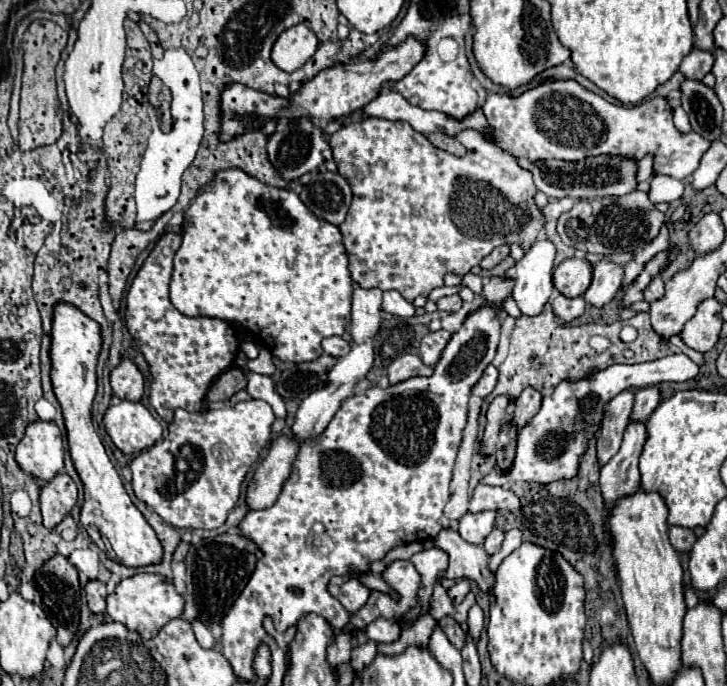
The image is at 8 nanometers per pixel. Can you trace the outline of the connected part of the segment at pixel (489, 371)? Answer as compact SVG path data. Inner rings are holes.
M489 364L489 366L485 368L485 374L483 374L481 380L477 382L477 386L473 388L473 394L475 394L477 398L487 398L487 396L493 392L495 384L497 384L497 368L495 368L493 364Z

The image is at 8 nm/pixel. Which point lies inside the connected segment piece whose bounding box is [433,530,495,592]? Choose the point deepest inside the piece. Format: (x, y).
(466, 560)

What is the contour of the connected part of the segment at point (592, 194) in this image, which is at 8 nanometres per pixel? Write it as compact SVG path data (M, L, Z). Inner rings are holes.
M597 156L587 158L585 162L557 162L557 160L545 160L533 164L533 180L539 192L545 192L547 196L555 198L603 198L603 196L623 196L635 190L637 162L635 160L623 160L623 158L609 158L609 156Z

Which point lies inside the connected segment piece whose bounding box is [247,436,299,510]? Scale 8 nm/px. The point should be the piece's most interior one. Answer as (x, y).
(268, 479)

